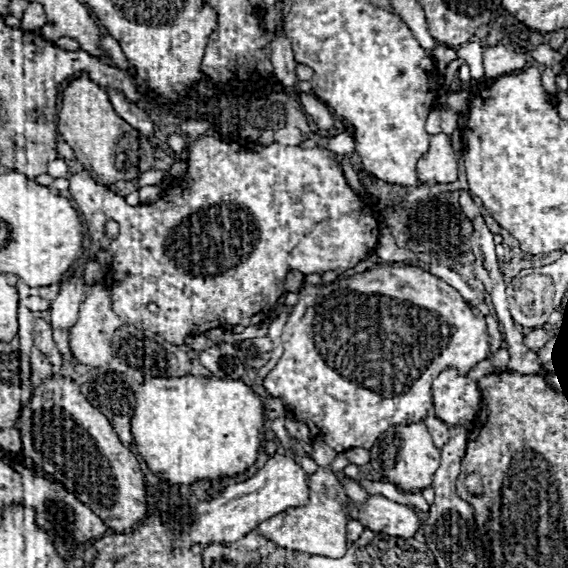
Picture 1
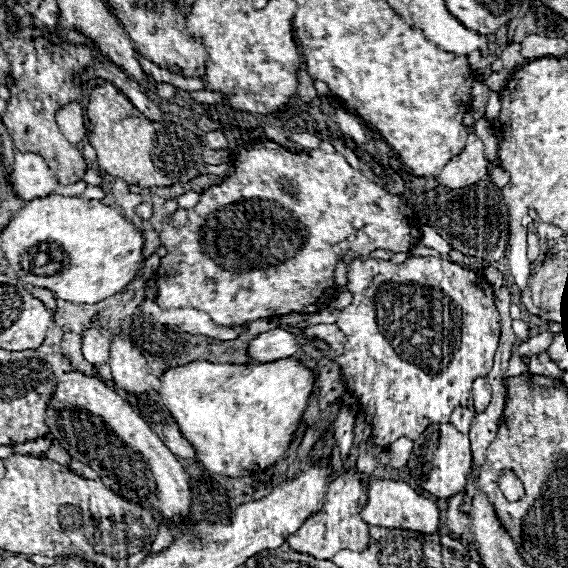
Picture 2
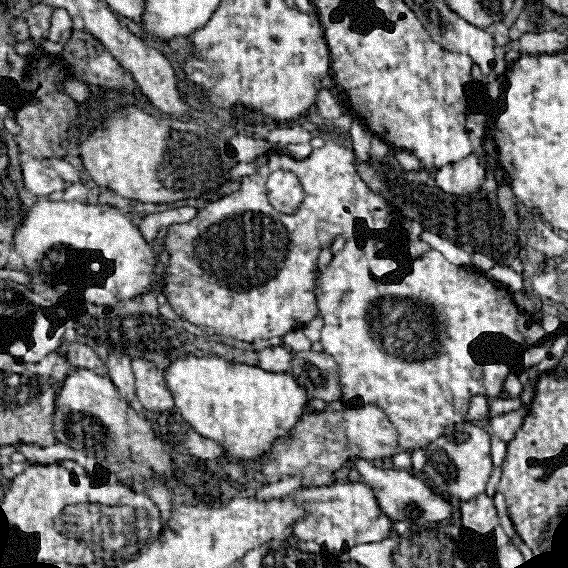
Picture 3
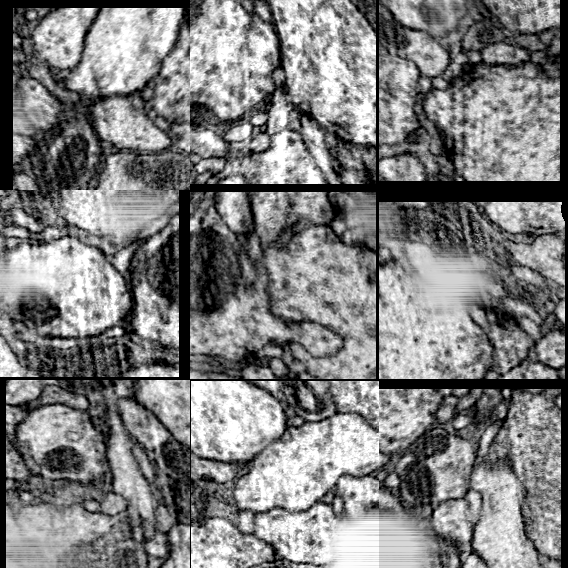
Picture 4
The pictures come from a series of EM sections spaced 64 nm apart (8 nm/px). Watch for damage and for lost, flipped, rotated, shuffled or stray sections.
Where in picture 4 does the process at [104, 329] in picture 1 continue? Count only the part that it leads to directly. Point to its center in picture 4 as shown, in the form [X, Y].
[142, 424]

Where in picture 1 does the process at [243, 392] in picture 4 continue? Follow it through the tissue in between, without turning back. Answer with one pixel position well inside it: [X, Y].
[193, 428]

